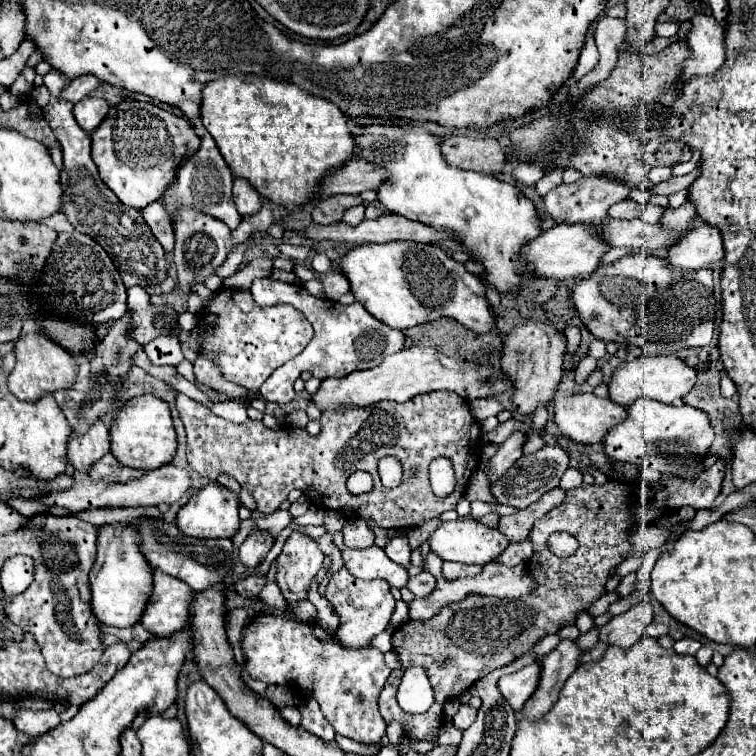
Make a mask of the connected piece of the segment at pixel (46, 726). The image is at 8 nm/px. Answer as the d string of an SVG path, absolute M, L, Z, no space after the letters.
M19 708L15 714L15 726L31 736L43 736L45 732L53 730L61 722L57 710L25 710Z

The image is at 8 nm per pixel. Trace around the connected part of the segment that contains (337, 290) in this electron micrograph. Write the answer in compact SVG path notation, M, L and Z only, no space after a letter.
M327 272L327 278L323 280L323 288L325 288L325 296L329 300L339 300L343 294L347 294L351 290L349 280L341 272Z

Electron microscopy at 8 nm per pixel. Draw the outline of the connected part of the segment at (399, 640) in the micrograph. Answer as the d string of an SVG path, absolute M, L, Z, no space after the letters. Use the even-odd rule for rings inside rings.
M609 480L605 486L583 484L569 490L565 504L559 504L533 524L531 542L535 554L525 562L525 568L537 586L527 596L517 600L469 596L457 604L445 606L433 620L411 620L395 630L391 644L393 652L401 660L401 668L391 672L379 694L383 720L387 724L399 722L407 738L425 740L429 730L443 724L443 704L447 700L457 698L491 670L507 666L523 654L529 654L543 636L557 634L559 628L575 624L577 614L587 612L587 608L605 594L605 582L633 550L631 534L645 524L647 510L649 498L643 498L643 504L637 504L637 510L633 510L633 504L627 498L627 488L617 486L617 480ZM581 500L587 508L579 504ZM563 530L579 540L579 548L571 558L557 558L547 548L549 534ZM411 666L425 668L435 692L435 702L425 714L403 712L395 698L403 670Z

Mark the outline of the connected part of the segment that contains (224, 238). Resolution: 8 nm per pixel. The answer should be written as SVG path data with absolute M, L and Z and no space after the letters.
M181 208L177 216L173 216L173 230L175 230L173 260L179 272L179 288L183 292L191 292L191 284L195 280L205 282L205 278L213 276L215 270L227 258L227 254L233 250L231 234L228 226L221 220L215 220L213 216L207 216L193 208Z

